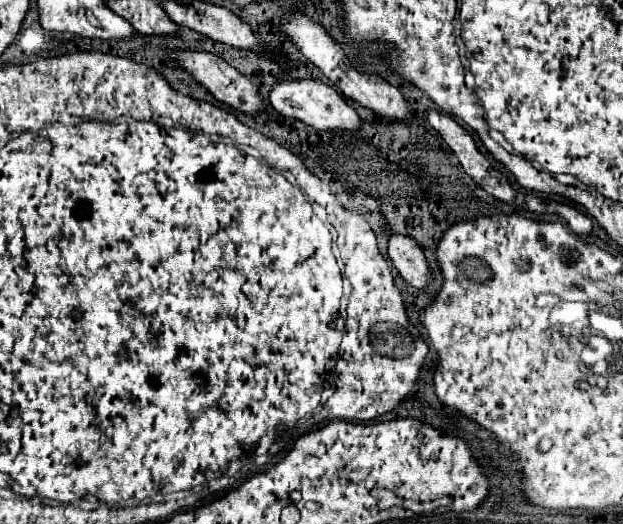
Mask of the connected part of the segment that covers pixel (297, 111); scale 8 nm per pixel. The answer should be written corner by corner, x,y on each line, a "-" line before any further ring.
320,80
276,82
272,92
270,92
270,104
272,104
272,108
278,114
296,118
296,120
316,128
318,132
346,132
346,134
354,134
354,132
362,130
362,120
356,114
356,110
342,96
338,96
338,92
332,86
328,86
328,84
320,82

